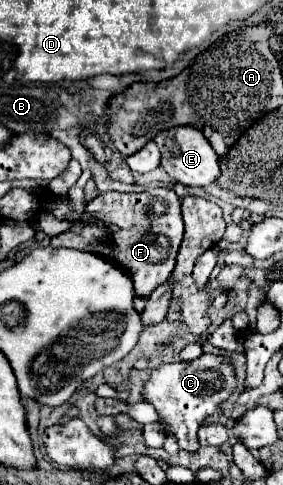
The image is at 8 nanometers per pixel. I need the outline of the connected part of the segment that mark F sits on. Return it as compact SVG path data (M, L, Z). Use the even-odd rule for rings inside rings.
M150 188L146 192L104 192L96 196L80 214L78 222L68 232L52 238L54 248L76 248L108 258L124 268L132 282L134 292L140 298L148 298L160 284L164 284L172 266L176 266L176 254L182 242L184 224L180 218L180 198L168 188Z

